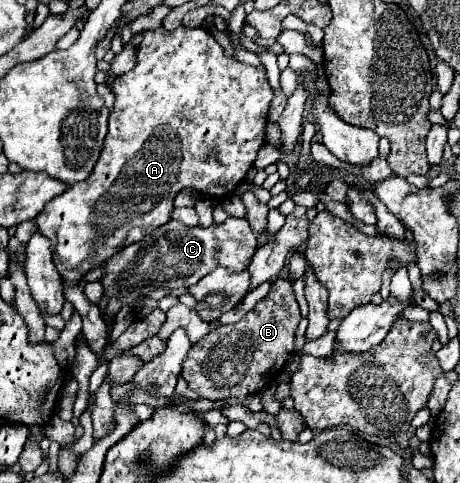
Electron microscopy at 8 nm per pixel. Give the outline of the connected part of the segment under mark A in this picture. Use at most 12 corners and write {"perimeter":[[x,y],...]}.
{"perimeter":[[146,30],[92,176],[36,218],[80,284],[194,188],[236,192],[274,90]]}

